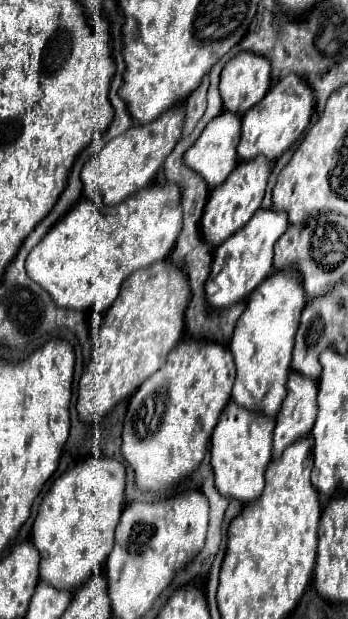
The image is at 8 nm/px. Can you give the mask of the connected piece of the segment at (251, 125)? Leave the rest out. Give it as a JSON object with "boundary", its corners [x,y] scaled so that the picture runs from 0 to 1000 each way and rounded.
{"boundary":[[[830,120],[830,123],[807,126],[796,132],[796,139],[779,139],[779,145],[761,152],[761,158],[739,171],[716,174],[698,184],[693,229],[681,236],[687,255],[716,258],[716,255],[733,255],[739,249],[756,249],[779,262],[796,258],[882,210],[899,174],[905,174],[905,152],[871,126],[859,126],[853,120]]]}

